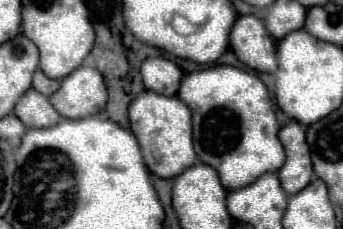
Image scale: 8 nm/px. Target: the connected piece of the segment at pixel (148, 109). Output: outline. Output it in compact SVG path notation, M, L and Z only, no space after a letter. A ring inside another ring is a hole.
M142 92L136 96L128 108L130 130L140 142L144 162L148 170L160 178L174 178L182 170L196 164L196 154L192 146L192 118L190 108L176 96L168 98L156 92Z

